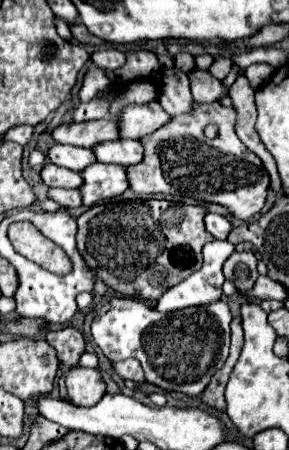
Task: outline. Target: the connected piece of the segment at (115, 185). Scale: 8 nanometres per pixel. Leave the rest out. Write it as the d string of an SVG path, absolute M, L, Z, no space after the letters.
M96 163L82 171L84 185L80 187L82 203L86 207L96 205L98 201L110 201L122 195L130 185L126 177L126 169L120 165L104 165Z

